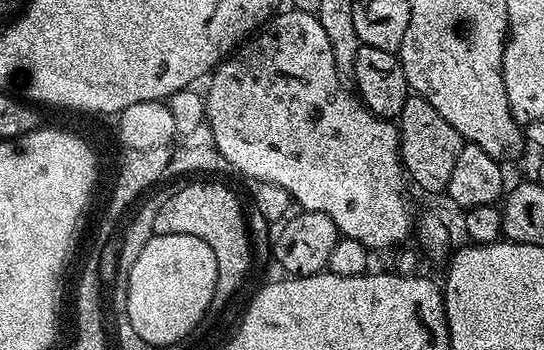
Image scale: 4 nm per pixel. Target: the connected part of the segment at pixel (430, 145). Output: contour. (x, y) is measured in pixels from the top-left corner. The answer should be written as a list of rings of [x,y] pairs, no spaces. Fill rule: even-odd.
[[[411,94],[407,102],[403,102],[403,110],[399,117],[399,147],[401,162],[408,179],[413,180],[425,192],[444,193],[451,182],[451,170],[455,170],[455,162],[459,159],[462,146],[461,135],[431,106],[431,102],[422,96]]]

